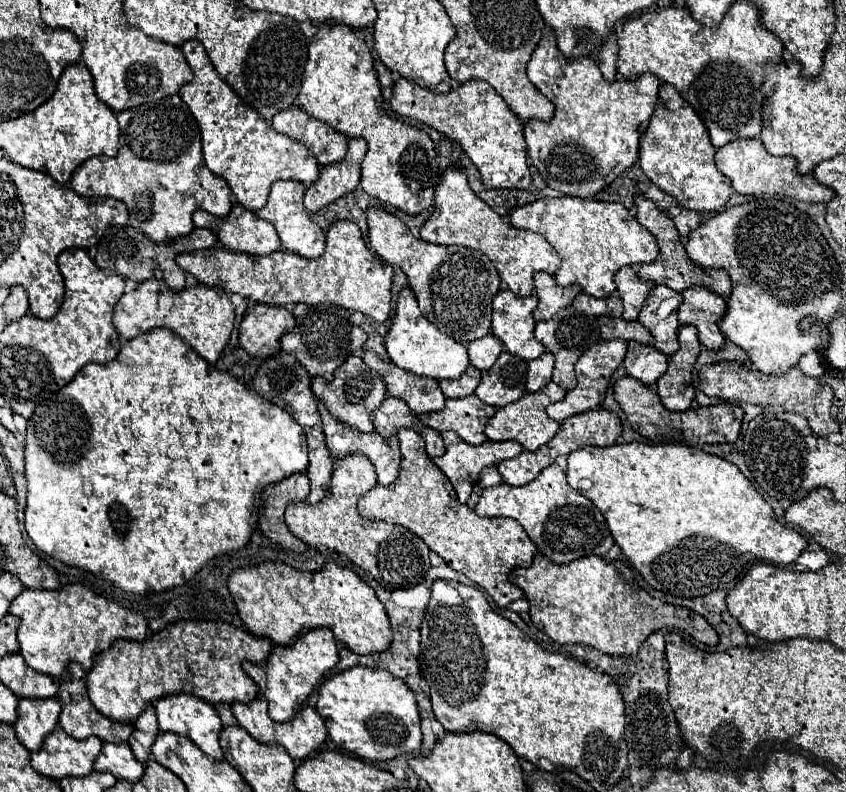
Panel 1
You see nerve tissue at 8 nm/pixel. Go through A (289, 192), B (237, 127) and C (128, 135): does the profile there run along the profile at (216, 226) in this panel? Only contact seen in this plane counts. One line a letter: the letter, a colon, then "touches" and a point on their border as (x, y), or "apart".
A: touches (272, 226)
B: touches (244, 207)
C: touches (210, 213)

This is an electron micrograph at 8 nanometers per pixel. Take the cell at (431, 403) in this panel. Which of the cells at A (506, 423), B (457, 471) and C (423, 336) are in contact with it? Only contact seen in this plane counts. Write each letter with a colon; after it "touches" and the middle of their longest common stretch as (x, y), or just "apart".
A: apart
B: apart
C: touches (411, 372)

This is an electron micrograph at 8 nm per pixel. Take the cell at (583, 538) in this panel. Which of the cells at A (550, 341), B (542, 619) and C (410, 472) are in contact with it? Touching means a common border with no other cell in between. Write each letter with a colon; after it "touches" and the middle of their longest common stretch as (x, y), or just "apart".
A: apart
B: touches (571, 562)
C: touches (510, 518)

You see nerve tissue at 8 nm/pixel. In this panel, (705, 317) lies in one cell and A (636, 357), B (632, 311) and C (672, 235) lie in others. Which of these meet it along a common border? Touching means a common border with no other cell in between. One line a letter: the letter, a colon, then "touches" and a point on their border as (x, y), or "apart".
A: apart
B: apart
C: touches (707, 289)

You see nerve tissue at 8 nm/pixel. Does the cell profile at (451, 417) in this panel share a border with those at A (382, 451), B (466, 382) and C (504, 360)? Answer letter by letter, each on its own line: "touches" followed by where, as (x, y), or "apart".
A: apart
B: touches (461, 397)
C: touches (484, 403)

